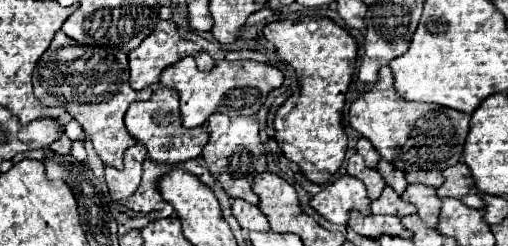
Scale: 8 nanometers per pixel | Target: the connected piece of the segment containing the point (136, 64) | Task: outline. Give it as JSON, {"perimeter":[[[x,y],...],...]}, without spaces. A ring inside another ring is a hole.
{"perimeter":[[[160,20],[158,26],[150,32],[150,36],[146,36],[144,42],[128,54],[128,60],[130,60],[130,86],[132,86],[134,90],[142,90],[142,88],[152,86],[154,82],[158,82],[158,74],[160,74],[166,66],[178,62],[180,58],[184,58],[184,56],[188,56],[188,54],[196,58],[198,70],[210,70],[210,68],[214,66],[214,60],[210,58],[208,52],[204,52],[198,44],[194,44],[194,42],[184,40],[184,38],[178,36],[176,24],[174,24],[172,20]]]}

